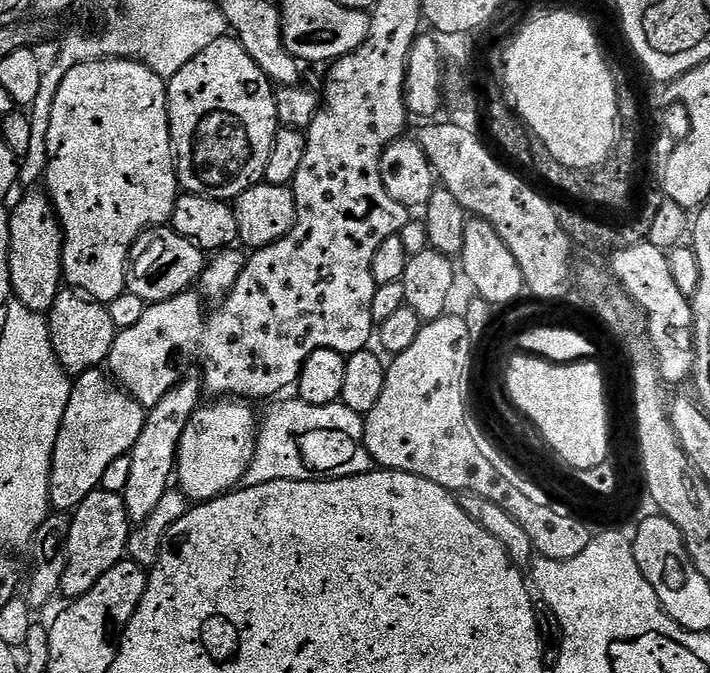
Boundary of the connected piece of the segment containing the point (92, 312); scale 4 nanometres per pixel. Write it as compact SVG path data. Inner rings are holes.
M61 290L46 319L52 335L52 350L68 373L81 374L99 369L107 361L118 330L105 305L75 290Z

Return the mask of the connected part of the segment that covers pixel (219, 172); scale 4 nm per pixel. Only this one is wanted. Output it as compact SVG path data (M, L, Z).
M225 38L210 42L210 46L206 46L198 58L190 58L190 62L186 62L178 74L171 76L167 85L168 125L172 131L179 187L193 196L232 202L250 190L250 186L261 183L266 162L270 162L270 150L278 127L274 110L276 94L272 81L262 74L262 70L258 70L239 40Z

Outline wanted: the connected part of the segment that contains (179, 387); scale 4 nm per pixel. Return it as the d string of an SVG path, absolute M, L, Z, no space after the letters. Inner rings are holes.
M199 379L188 380L176 385L153 406L147 415L147 422L141 437L131 449L131 476L130 482L126 482L122 493L126 502L128 518L133 525L139 526L154 514L158 502L169 492L176 475L176 455L180 449L182 436L186 430L190 418L201 407L202 384ZM172 483L172 484L171 484Z

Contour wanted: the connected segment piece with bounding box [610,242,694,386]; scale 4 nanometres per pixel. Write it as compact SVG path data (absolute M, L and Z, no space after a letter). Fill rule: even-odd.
M647 242L629 243L611 253L610 271L621 281L625 291L647 317L646 333L656 347L660 377L665 385L691 381L694 376L694 329L692 301L678 286L668 261L668 252Z

